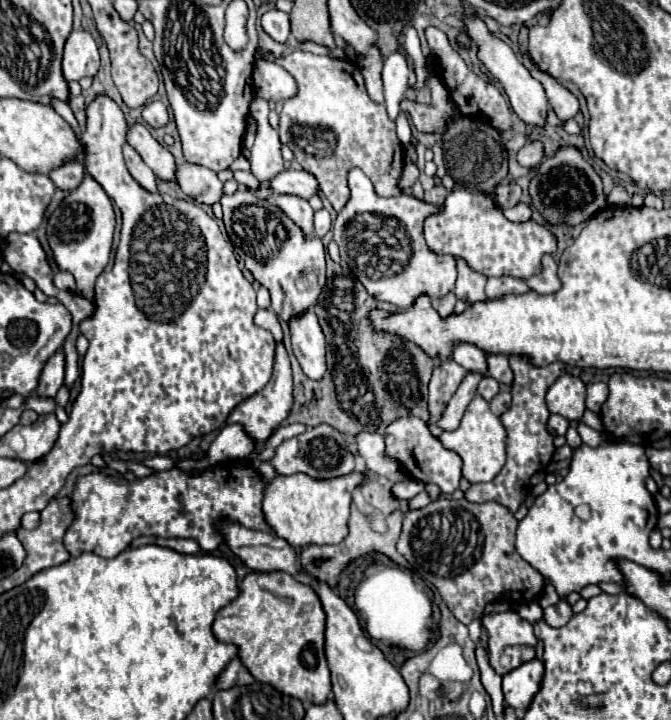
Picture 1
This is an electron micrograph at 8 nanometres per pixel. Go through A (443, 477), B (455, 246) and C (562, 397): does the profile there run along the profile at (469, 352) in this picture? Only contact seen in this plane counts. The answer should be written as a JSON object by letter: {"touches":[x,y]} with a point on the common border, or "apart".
{"A":"apart","B":"apart","C":"apart"}

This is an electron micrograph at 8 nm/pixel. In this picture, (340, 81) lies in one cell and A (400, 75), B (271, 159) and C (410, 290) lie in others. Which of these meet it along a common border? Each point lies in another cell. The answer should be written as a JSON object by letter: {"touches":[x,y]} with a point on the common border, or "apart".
{"A":{"touches":[387,112]},"B":{"touches":[279,137]},"C":{"touches":[371,184]}}

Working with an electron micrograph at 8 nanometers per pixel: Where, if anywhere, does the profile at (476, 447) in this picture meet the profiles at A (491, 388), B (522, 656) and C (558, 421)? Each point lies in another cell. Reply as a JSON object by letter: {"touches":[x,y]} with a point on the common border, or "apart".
{"A":{"touches":[483,397]},"B":"apart","C":"apart"}

